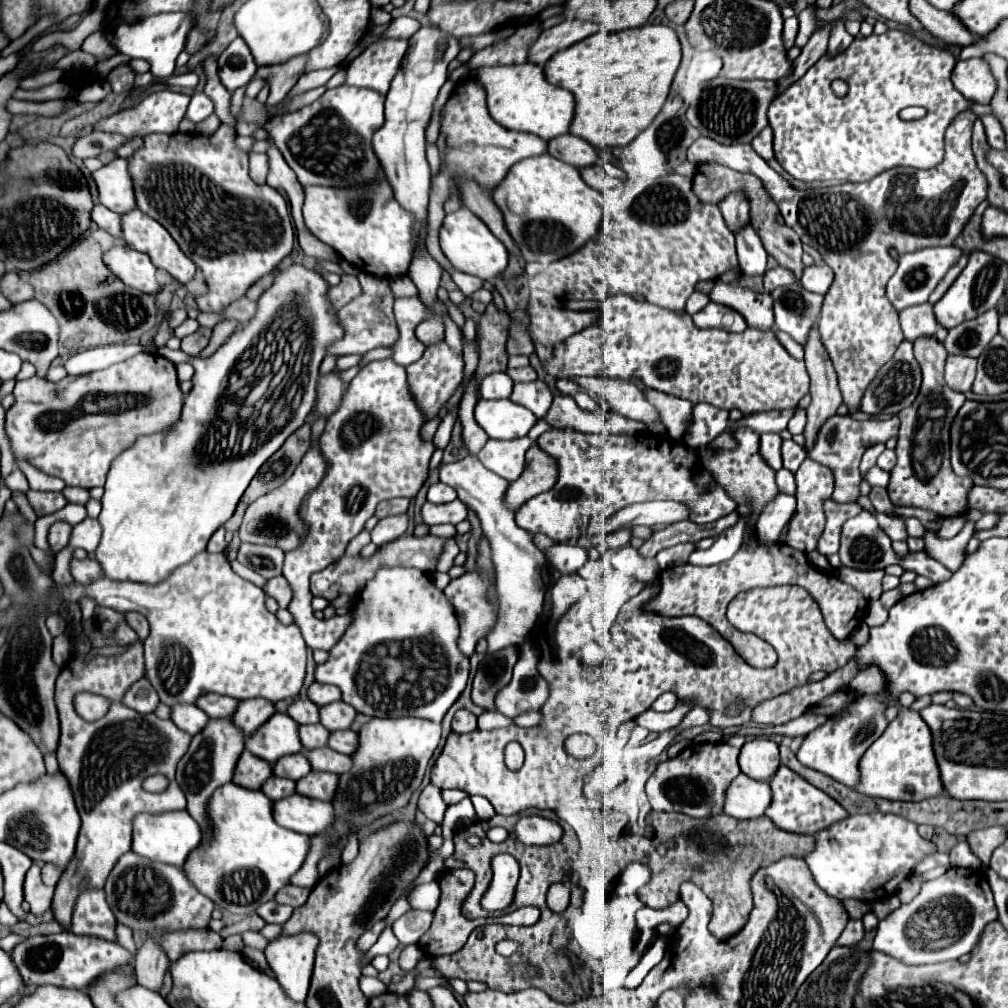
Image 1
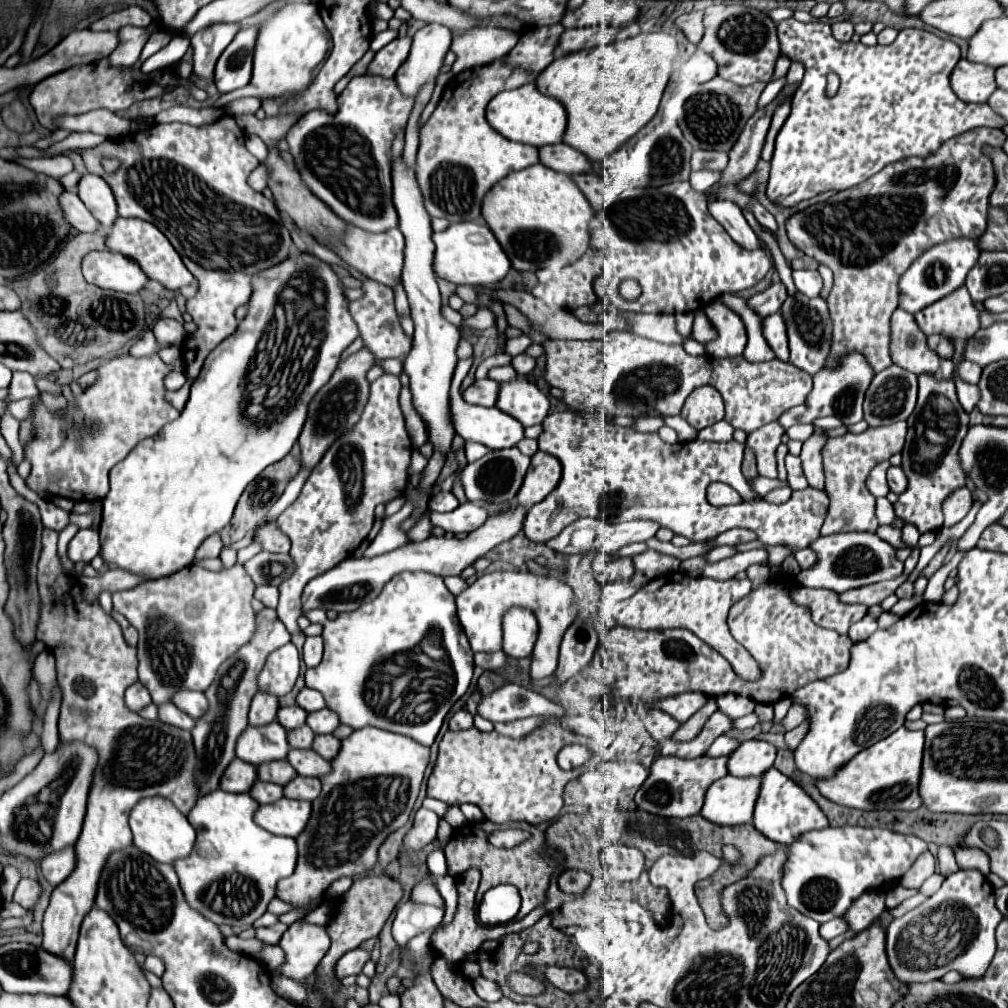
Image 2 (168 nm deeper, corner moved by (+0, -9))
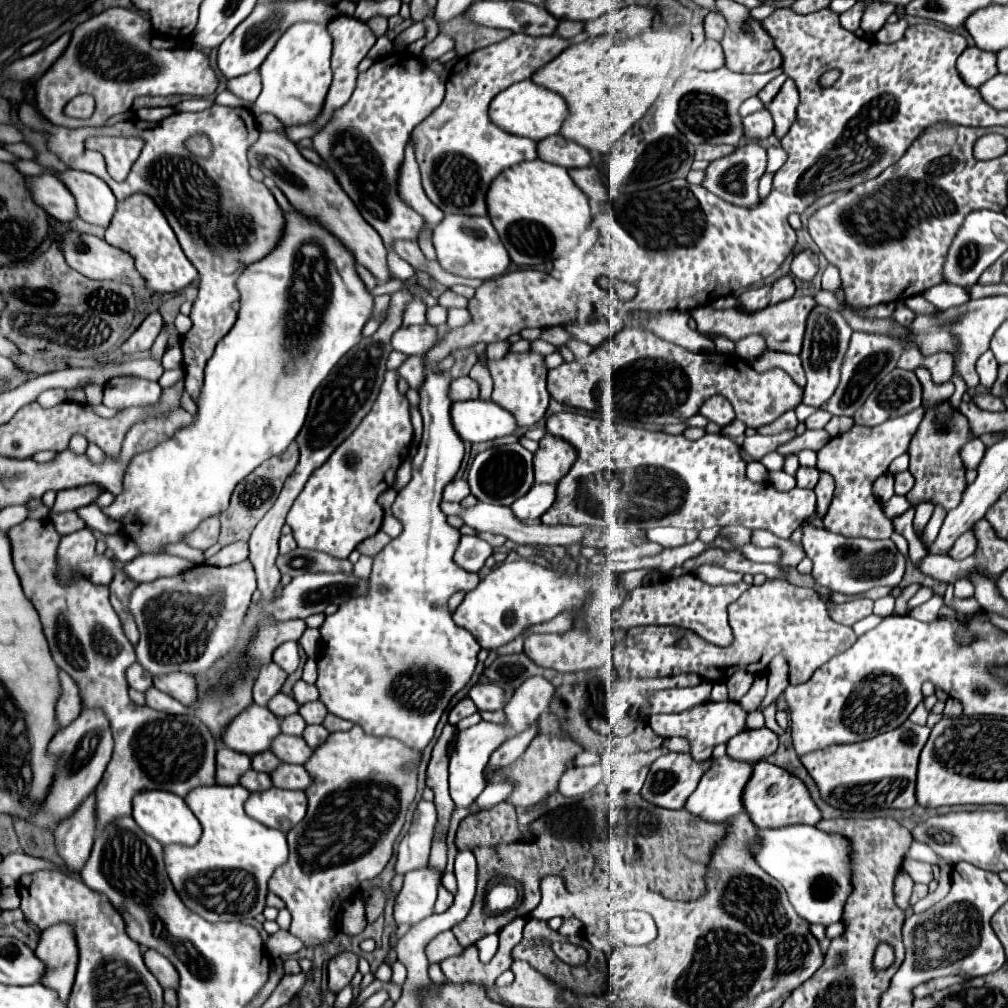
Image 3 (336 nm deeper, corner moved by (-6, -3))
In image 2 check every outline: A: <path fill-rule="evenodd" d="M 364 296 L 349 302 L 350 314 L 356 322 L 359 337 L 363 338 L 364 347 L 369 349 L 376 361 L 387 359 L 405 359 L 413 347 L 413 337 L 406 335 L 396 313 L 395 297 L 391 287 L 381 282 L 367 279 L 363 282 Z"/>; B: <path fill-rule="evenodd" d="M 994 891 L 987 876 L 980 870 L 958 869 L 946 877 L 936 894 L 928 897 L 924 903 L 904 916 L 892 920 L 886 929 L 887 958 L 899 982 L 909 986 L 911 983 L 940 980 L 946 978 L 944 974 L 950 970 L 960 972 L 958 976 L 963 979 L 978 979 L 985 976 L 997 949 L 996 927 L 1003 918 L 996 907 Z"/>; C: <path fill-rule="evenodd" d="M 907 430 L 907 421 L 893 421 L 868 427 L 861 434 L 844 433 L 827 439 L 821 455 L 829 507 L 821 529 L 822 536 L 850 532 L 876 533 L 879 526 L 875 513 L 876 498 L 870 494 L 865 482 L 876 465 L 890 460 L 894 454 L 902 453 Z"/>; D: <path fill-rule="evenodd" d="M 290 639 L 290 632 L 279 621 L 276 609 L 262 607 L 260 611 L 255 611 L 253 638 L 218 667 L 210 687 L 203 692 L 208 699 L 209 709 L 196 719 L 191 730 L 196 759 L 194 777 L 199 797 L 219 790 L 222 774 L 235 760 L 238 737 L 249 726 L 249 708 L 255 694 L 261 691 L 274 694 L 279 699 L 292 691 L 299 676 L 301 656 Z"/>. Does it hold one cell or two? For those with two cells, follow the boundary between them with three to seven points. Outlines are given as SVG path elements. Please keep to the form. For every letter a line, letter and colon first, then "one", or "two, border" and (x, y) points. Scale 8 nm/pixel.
A: one
B: one
C: one
D: two, border (289, 642), (274, 649), (265, 659), (257, 678), (259, 690)

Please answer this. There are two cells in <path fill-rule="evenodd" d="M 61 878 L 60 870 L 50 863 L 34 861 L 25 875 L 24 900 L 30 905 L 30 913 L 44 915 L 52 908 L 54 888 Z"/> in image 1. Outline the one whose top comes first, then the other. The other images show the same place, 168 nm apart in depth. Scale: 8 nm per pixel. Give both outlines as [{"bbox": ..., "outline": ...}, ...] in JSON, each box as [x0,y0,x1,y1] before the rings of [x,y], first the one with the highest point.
[{"bbox":[24,861,54,916],"outline":[[[34,861],[25,875],[24,900],[30,905],[30,913],[35,916],[44,915],[52,908],[54,888],[47,887],[41,878],[42,863]]]},{"bbox":[41,863,61,888],"outline":[[[50,863],[42,864],[41,878],[44,885],[50,888],[56,888],[56,884],[61,878],[61,872],[55,865],[51,865]]]}]

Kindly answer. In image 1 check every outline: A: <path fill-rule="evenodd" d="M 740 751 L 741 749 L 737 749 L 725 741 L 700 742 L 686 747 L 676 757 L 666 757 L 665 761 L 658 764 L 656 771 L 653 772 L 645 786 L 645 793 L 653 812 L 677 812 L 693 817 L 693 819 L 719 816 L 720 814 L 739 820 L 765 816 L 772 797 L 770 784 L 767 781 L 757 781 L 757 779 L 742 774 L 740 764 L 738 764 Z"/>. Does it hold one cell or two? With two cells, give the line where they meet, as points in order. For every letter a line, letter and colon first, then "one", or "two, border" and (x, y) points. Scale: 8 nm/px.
A: two, border (742, 775), (737, 776), (725, 791), (722, 804), (723, 813)

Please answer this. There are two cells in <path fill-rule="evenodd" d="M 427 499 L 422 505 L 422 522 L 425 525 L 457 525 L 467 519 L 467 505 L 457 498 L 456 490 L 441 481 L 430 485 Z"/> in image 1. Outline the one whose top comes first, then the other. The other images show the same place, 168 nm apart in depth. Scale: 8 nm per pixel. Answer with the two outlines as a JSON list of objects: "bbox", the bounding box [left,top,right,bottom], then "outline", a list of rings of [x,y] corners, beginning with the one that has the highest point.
[{"bbox":[427,481,457,504],"outline":[[[441,481],[430,485],[428,489],[427,499],[429,503],[435,504],[443,504],[443,503],[451,503],[457,499],[456,490],[453,487],[449,487]]]},{"bbox":[422,499,467,525],"outline":[[[455,499],[451,503],[435,504],[428,500],[422,505],[422,522],[425,525],[448,524],[457,525],[464,519],[467,519],[467,505],[460,499]]]}]

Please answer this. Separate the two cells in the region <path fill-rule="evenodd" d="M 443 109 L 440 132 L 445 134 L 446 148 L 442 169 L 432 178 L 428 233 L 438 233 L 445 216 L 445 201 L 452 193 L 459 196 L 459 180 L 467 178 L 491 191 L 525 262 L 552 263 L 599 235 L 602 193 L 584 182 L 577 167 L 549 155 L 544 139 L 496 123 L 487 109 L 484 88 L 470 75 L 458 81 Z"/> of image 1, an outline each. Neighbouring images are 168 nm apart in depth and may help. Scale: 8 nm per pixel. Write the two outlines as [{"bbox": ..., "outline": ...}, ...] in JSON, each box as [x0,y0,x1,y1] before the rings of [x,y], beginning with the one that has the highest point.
[{"bbox":[427,75,548,233],"outline":[[[470,75],[458,81],[443,109],[440,132],[445,134],[446,148],[442,169],[432,178],[427,215],[428,233],[438,233],[438,227],[441,227],[445,216],[443,205],[452,193],[459,196],[461,178],[477,181],[481,187],[492,191],[515,163],[548,152],[548,142],[544,139],[531,133],[505,129],[496,123],[487,109],[484,88],[477,85]]]},{"bbox":[491,153,602,263],"outline":[[[549,153],[515,163],[491,193],[525,262],[552,263],[599,235],[602,193],[584,182],[577,167]]]}]

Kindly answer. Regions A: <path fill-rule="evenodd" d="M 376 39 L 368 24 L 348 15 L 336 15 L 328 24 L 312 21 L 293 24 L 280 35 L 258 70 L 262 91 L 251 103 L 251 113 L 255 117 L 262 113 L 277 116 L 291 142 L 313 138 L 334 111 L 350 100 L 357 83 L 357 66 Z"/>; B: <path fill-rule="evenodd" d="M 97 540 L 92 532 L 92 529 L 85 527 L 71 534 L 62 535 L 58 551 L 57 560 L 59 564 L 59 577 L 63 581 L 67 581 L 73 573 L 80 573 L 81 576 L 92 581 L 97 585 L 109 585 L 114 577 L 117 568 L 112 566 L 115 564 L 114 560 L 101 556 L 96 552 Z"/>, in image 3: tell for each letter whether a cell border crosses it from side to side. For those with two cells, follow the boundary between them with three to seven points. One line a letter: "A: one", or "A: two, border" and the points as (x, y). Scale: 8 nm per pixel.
A: two, border (327, 24), (327, 32), (332, 40), (332, 76), (319, 114), (306, 122), (285, 127)
B: one

